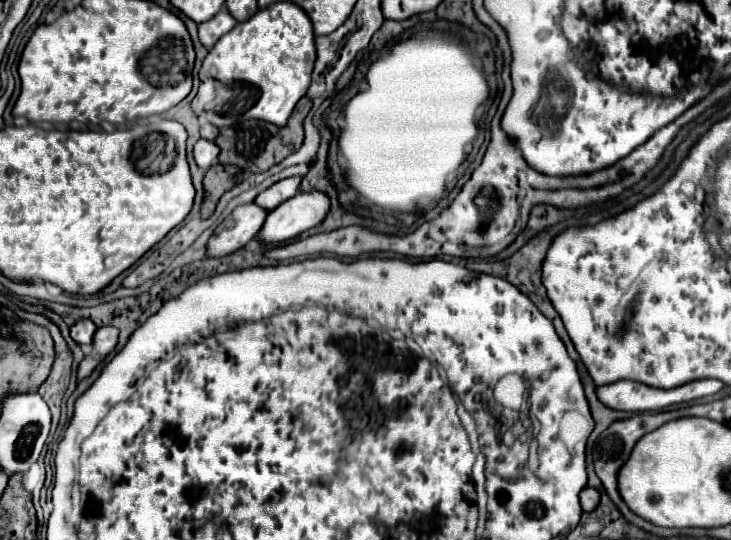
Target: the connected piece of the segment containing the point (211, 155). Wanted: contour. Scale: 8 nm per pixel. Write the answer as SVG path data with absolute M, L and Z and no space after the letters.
M199 140L193 148L193 158L197 162L199 168L207 170L213 166L213 162L217 160L219 156L219 146L215 142L207 142L207 140Z

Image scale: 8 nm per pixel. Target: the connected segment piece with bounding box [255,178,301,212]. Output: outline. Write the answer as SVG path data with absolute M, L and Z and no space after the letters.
M287 178L287 180L275 182L271 188L263 190L255 198L257 206L263 208L263 210L267 210L267 212L273 210L273 208L277 208L281 202L285 202L287 198L291 198L291 196L295 196L299 192L299 182L301 182L301 178Z

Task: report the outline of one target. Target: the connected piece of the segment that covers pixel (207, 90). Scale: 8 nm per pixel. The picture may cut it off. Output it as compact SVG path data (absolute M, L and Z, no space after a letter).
M279 2L259 10L253 18L243 24L237 24L231 32L227 32L203 60L199 70L201 86L193 100L193 112L203 116L217 128L233 126L241 120L263 120L275 126L285 126L291 116L295 104L305 96L311 84L311 72L315 64L315 36L311 28L311 20L307 14L293 2Z

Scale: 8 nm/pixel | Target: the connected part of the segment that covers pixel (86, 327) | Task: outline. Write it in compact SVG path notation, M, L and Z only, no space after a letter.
M87 318L83 320L77 320L73 326L71 326L71 338L77 342L77 344L91 344L93 342L93 334L95 334L95 324Z

